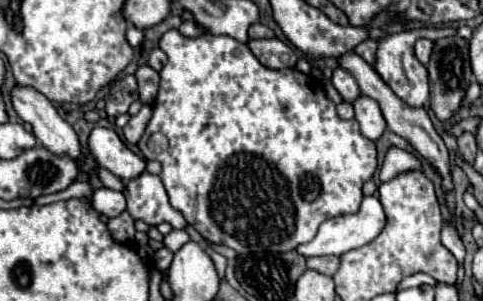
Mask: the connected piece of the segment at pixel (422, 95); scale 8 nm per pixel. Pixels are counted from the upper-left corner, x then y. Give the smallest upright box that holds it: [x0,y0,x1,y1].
[375,27,457,107]

